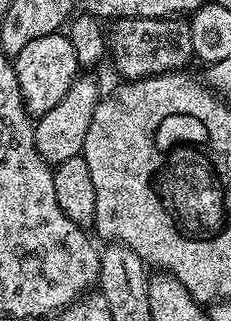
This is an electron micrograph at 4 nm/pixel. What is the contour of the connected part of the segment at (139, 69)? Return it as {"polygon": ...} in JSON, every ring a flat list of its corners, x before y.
{"polygon":[[165,17,162,19,118,19,115,20,113,31,110,31,110,51,116,54,116,71,125,80,149,79,155,75,165,75,168,71,178,71,187,68,188,62,193,62,192,38,188,23,180,17]]}

